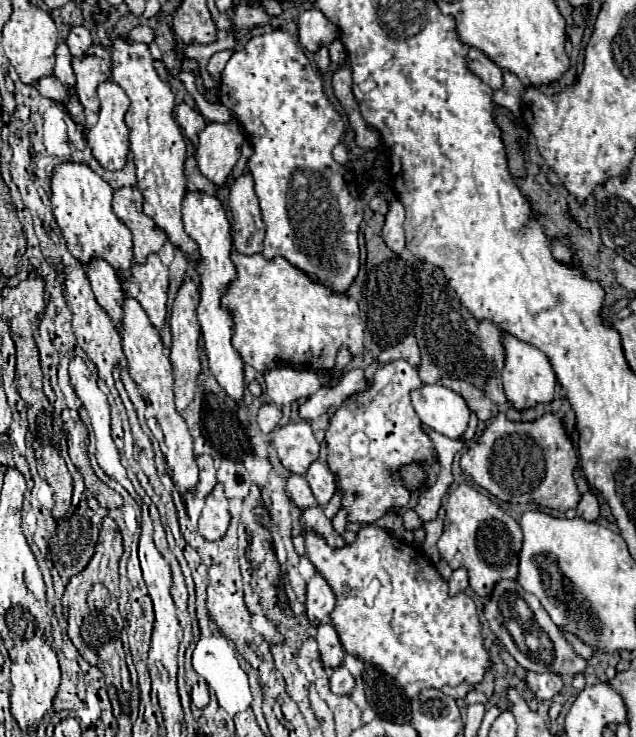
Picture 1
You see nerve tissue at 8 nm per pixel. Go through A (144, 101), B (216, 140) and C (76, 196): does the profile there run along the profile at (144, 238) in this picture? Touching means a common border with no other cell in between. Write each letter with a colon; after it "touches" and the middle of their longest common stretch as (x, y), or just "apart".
A: touches (149, 215)
B: apart
C: touches (125, 225)

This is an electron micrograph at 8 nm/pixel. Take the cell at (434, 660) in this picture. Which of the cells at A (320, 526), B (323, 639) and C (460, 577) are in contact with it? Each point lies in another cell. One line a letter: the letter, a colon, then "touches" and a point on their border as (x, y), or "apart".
A: touches (324, 539)
B: touches (339, 638)
C: touches (453, 594)

